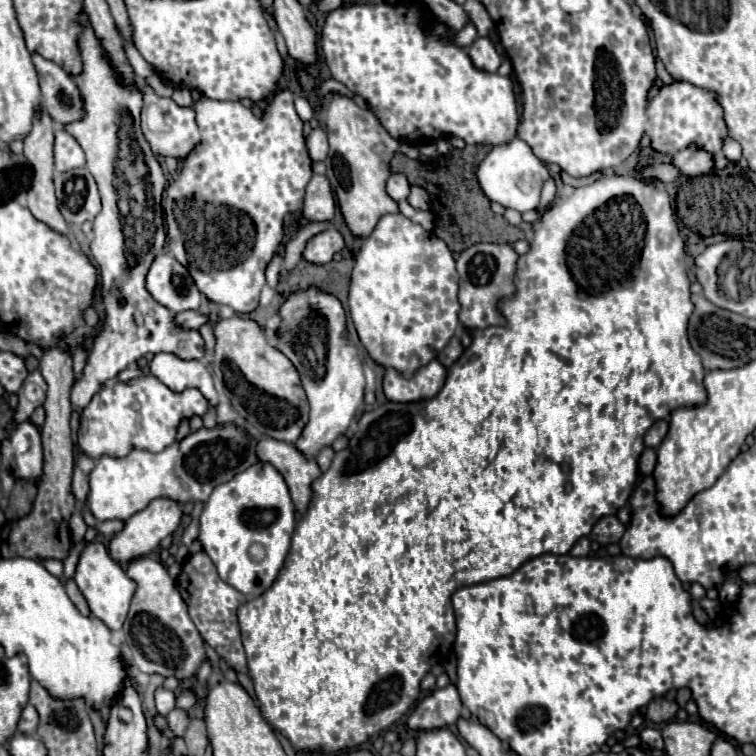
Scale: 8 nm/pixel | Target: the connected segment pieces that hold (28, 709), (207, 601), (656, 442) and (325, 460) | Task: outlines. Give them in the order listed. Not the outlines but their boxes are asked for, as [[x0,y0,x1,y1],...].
[[18,704,38,734],[178,552,246,672],[644,420,668,448],[316,446,334,472]]

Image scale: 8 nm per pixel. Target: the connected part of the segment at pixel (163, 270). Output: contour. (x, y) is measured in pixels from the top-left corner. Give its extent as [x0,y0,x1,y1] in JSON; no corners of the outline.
[146,252,202,314]

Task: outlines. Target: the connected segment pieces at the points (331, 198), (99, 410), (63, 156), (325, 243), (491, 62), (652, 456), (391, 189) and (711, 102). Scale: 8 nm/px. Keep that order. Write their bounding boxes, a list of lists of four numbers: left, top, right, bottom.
[[304,174,336,222],[78,374,212,458],[54,128,86,172],[304,227,344,264],[468,38,502,72],[638,448,656,476],[386,174,410,202],[646,82,728,154]]

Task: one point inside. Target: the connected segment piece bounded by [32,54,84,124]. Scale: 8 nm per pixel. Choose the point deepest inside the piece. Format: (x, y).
(60, 97)

